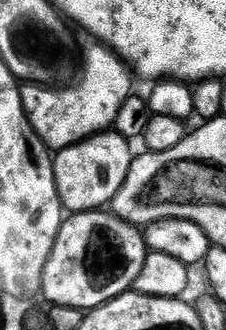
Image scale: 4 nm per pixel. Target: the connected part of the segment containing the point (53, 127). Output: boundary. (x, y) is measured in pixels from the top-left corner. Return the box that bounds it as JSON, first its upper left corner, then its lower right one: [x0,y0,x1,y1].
[21,44,134,151]

